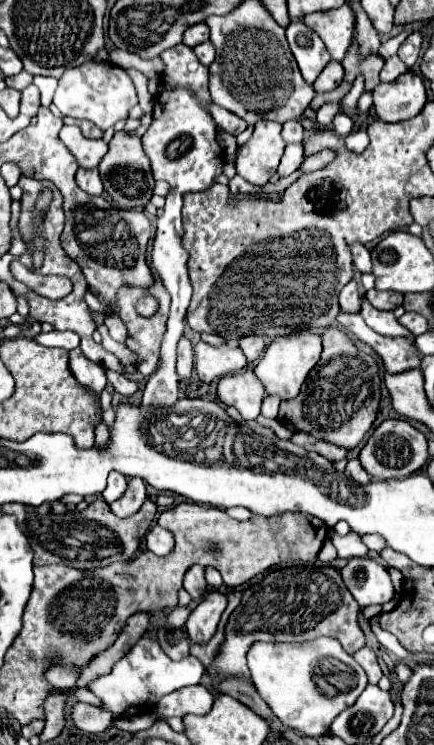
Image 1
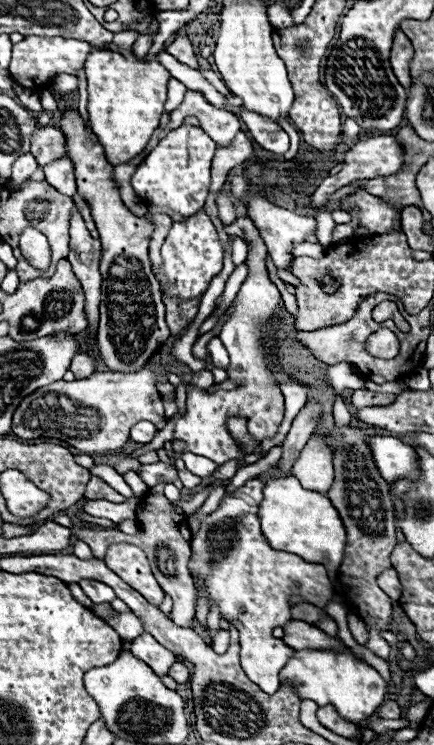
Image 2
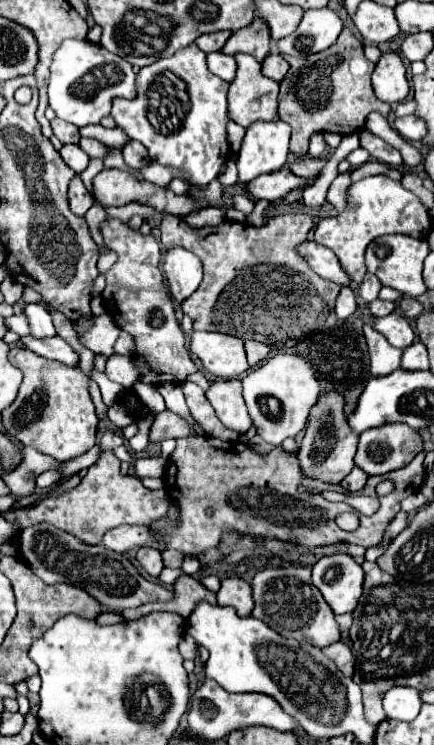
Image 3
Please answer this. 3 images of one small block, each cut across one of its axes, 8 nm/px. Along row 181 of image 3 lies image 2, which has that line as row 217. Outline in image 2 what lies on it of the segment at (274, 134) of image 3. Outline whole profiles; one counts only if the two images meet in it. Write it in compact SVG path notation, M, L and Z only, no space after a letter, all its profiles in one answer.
M246 212L240 216L234 224L226 226L230 234L242 236L248 242L248 276L240 284L240 290L232 302L232 312L222 326L220 340L224 342L226 350L230 352L230 366L226 368L230 380L238 380L240 386L232 390L216 390L214 394L208 394L206 390L194 390L188 388L188 410L186 414L176 422L174 438L180 438L186 442L186 450L200 454L204 458L214 460L218 466L230 462L230 460L244 460L246 452L242 446L238 446L228 432L228 418L244 418L248 426L248 434L254 440L274 438L278 432L278 426L284 420L284 396L278 388L278 380L274 376L272 366L272 354L270 354L270 326L276 324L276 316L280 312L280 292L268 278L268 266L266 266L266 244L260 236L260 230L256 228L254 220Z

